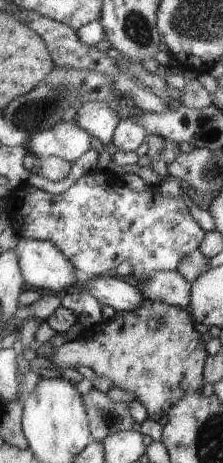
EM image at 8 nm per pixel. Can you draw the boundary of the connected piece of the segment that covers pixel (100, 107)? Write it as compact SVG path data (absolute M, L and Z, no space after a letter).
M85 102L77 110L75 124L99 139L104 146L111 142L115 128L124 120L117 112L117 104L109 106L99 102Z

